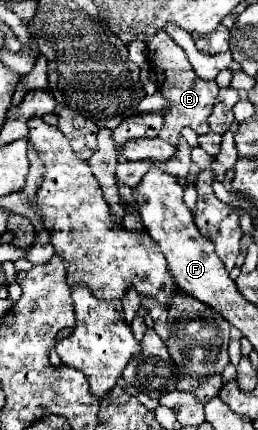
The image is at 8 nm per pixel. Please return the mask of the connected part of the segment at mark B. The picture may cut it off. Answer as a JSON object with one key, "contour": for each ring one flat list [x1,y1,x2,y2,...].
{"contour":[[157,31,155,37,151,37,147,41,147,49,149,49,149,59,151,59,155,83,157,83,157,93,169,103,169,107,161,109,163,129,159,131,159,137,171,145,177,145,179,133,183,127,191,127,197,135,209,133,211,129,209,129,207,119,211,115,211,107,213,107,217,93,219,93,217,83,199,79,187,59,185,51,165,31]]}

